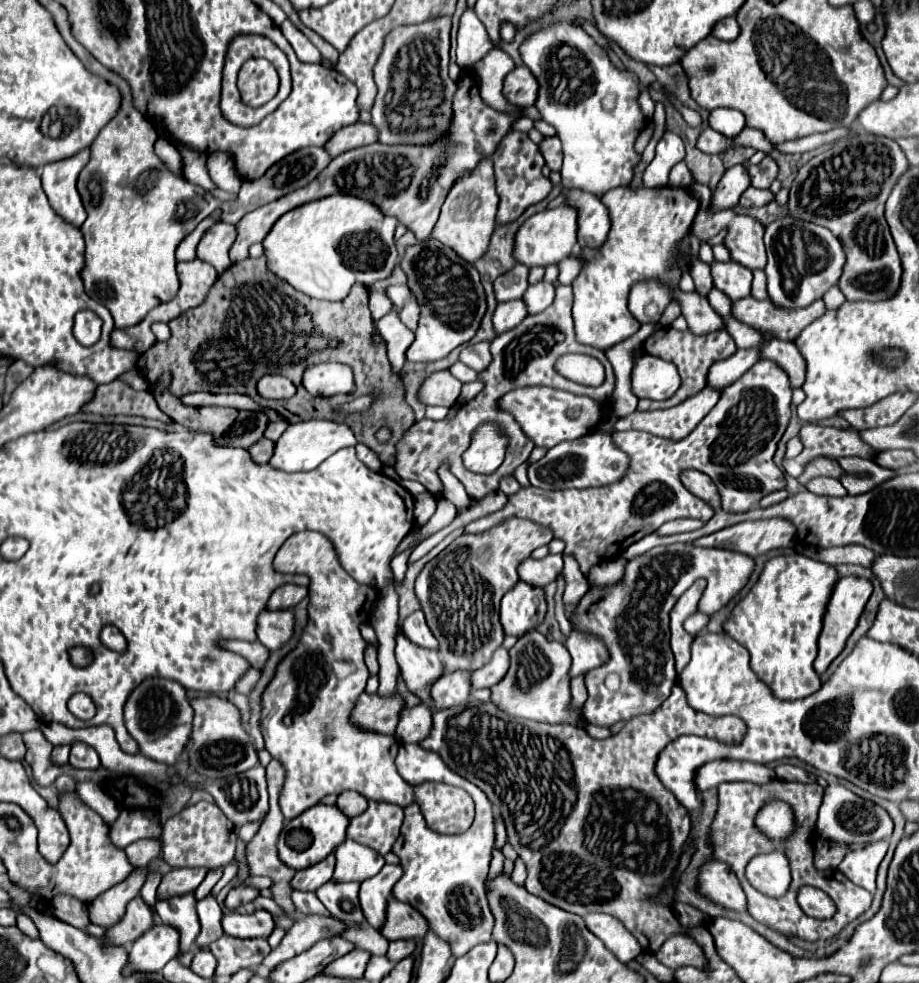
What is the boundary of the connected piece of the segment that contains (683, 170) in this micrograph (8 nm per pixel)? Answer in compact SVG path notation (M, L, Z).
M678 162L672 172L670 172L670 182L668 186L672 188L688 188L692 184L692 174L684 162Z

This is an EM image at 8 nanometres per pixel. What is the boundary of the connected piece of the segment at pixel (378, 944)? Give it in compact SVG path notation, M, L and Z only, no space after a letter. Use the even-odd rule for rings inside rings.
M362 924L362 928L350 928L343 934L350 942L354 942L358 948L374 954L374 956L386 956L388 952L388 940L384 940L378 930L374 930L368 924Z

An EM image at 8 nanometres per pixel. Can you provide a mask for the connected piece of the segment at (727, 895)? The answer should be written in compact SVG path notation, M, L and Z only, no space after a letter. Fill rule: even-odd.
M712 860L712 862L702 866L700 892L724 908L738 910L738 912L746 910L744 890L740 886L736 874L732 874L730 866L724 862Z

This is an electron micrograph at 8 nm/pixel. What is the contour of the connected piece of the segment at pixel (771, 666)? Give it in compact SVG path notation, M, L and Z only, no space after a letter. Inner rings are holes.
M802 554L774 556L766 562L758 584L738 602L724 626L726 634L746 646L752 654L752 670L780 700L806 698L820 688L812 662L818 654L822 616L836 580L838 572L830 564Z

